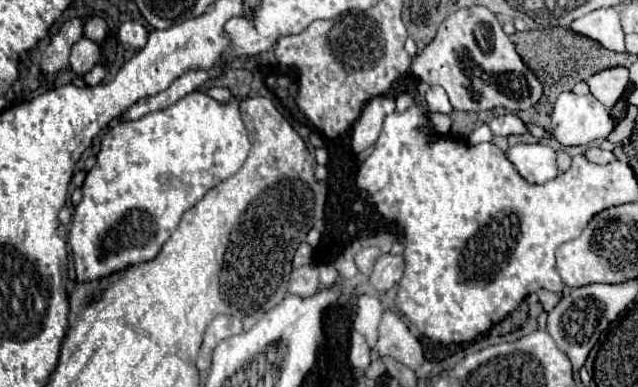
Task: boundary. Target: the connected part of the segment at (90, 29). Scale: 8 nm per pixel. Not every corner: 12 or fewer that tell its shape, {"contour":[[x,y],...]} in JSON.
{"contour":[[103,17],[85,23],[85,37],[103,43],[107,23]]}

